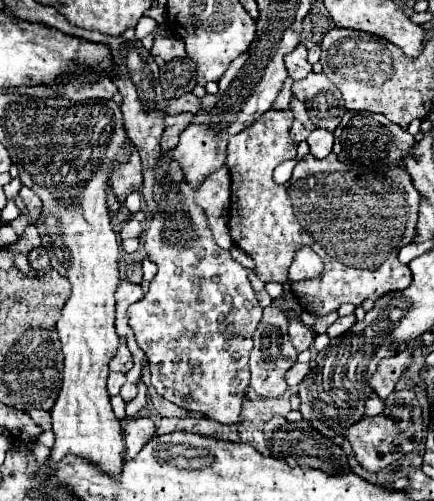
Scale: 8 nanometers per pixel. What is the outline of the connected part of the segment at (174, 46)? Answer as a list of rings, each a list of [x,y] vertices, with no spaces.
[[[155,34],[150,54],[161,57],[163,60],[171,60],[175,56],[185,56],[185,46],[183,46],[181,38],[175,38],[175,36],[165,38],[165,36]]]

